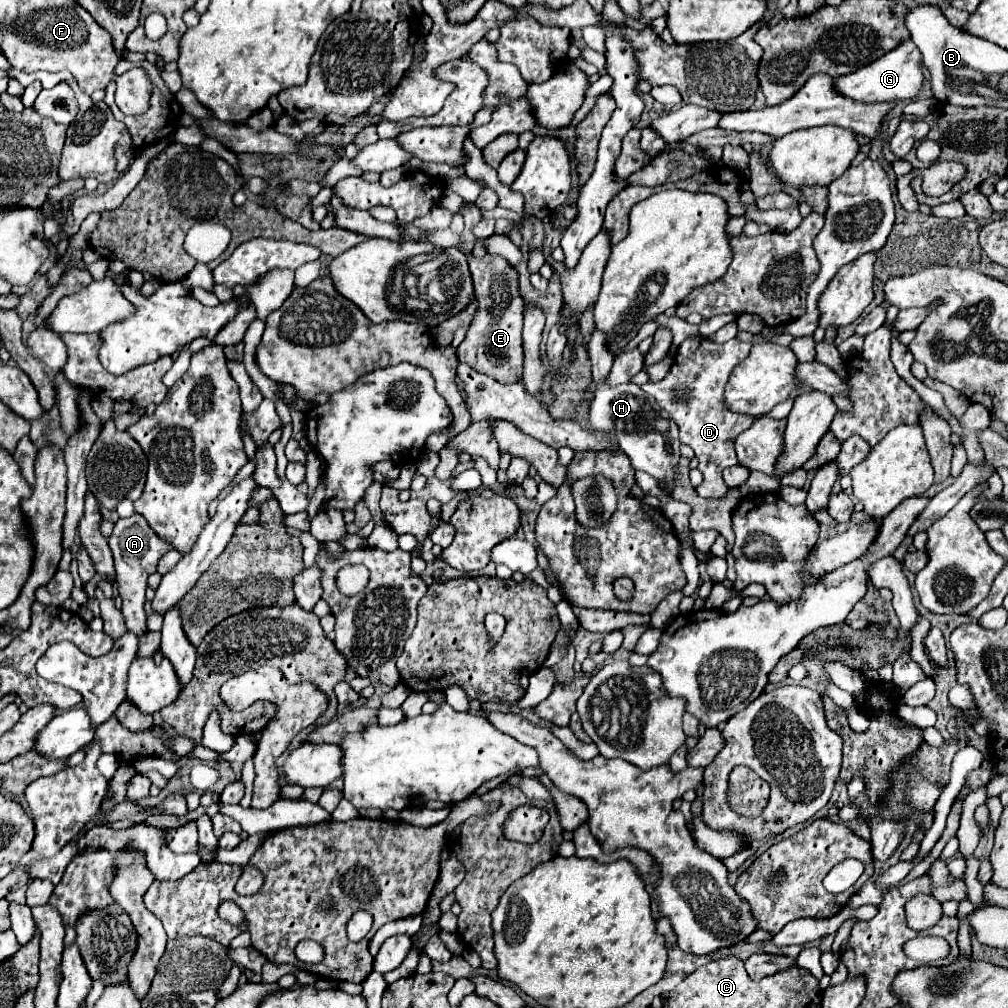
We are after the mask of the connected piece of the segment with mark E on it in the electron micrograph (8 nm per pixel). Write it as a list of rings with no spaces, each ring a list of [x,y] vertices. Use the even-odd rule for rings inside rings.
[[[469,255],[469,271],[473,279],[473,295],[477,299],[477,311],[471,327],[457,347],[461,363],[467,363],[479,373],[491,375],[499,383],[517,383],[523,373],[523,301],[517,291],[517,271],[499,255],[485,255],[481,259]]]

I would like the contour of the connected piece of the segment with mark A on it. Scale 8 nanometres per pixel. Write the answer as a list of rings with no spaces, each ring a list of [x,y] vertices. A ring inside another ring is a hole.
[[[133,515],[129,519],[119,519],[113,527],[113,533],[109,537],[109,547],[113,551],[115,559],[115,571],[117,571],[117,589],[123,599],[123,619],[127,625],[127,631],[135,631],[135,635],[143,637],[147,633],[147,613],[143,609],[145,605],[145,589],[147,589],[147,577],[157,571],[157,561],[171,551],[171,545],[165,543],[155,535],[155,531],[147,525],[147,521],[141,515]]]

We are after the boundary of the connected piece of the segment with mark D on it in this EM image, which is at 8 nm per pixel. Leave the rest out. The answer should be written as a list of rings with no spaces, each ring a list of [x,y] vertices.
[[[703,337],[685,339],[679,347],[669,375],[659,383],[645,383],[641,389],[651,395],[661,409],[665,409],[671,419],[677,423],[681,433],[681,443],[689,445],[695,451],[699,461],[699,471],[703,473],[703,483],[697,487],[699,497],[721,499],[727,493],[721,471],[725,467],[737,465],[737,455],[733,443],[741,431],[751,427],[755,421],[747,415],[735,415],[723,407],[723,387],[735,365],[747,359],[751,343],[731,339],[723,345],[717,345]]]

